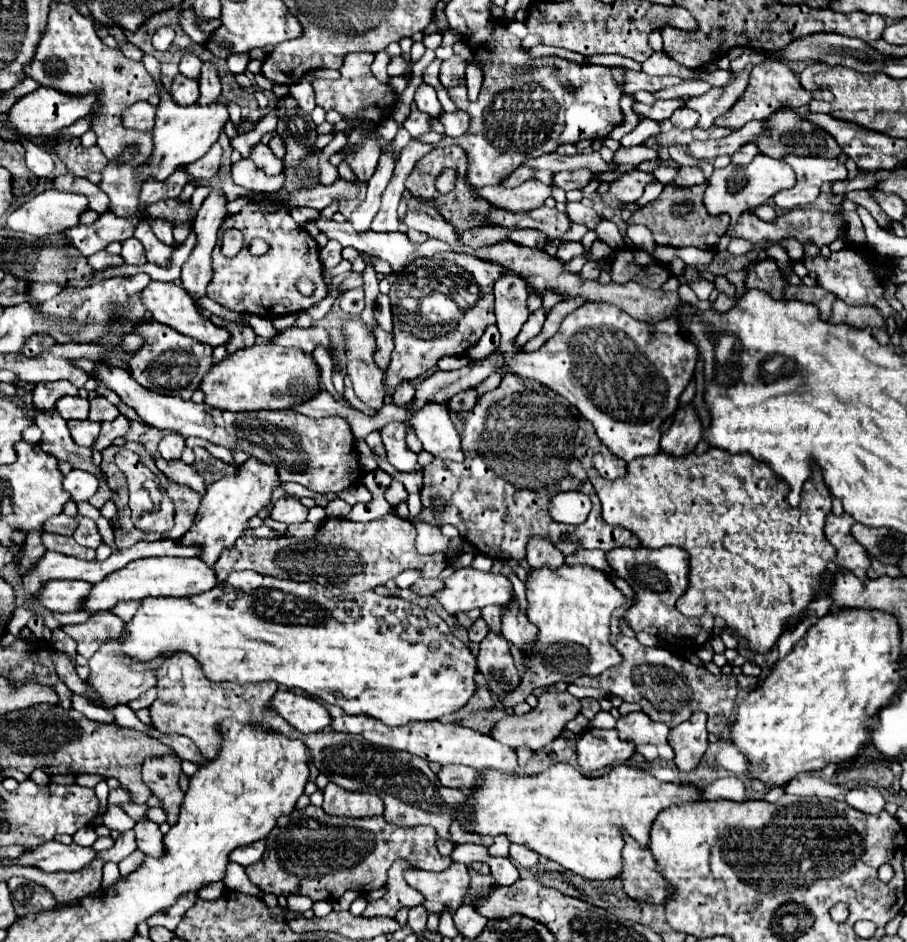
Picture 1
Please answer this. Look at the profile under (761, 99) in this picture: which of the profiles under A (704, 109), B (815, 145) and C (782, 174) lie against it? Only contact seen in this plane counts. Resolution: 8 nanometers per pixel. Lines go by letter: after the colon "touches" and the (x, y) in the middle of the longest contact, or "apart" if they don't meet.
A: touches (737, 99)
B: touches (781, 109)
C: apart

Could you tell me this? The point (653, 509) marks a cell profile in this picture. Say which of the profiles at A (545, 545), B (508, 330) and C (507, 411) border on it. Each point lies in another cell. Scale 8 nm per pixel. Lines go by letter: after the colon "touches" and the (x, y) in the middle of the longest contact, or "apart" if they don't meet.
A: apart
B: touches (643, 455)
C: touches (600, 502)

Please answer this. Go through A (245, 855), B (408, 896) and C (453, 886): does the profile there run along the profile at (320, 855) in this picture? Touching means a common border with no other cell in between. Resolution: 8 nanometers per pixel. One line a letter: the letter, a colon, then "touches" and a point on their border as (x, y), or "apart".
A: touches (262, 856)
B: touches (391, 865)
C: touches (430, 870)

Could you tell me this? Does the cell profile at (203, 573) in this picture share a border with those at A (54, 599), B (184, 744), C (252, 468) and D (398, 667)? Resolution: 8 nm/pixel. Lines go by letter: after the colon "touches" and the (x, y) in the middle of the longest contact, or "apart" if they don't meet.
A: touches (88, 596)
B: apart
C: touches (205, 561)
D: touches (178, 596)

